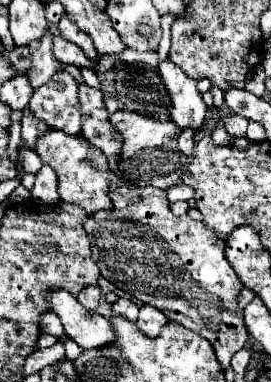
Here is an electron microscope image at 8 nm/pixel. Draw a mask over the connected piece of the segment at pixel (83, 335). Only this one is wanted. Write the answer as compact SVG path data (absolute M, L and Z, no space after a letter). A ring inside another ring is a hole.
M51 291L47 295L51 311L61 319L65 333L83 349L113 343L111 323L99 313L89 313L69 291Z

